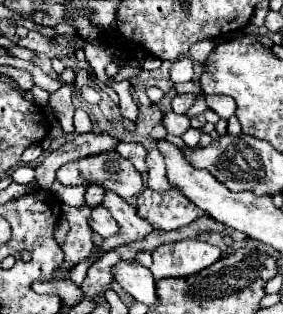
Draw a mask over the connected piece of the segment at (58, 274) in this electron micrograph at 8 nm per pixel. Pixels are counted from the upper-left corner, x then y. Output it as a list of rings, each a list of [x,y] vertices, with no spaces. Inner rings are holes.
[[[63,207],[61,209],[61,219],[65,219],[69,223],[69,233],[61,245],[63,249],[63,263],[59,265],[59,269],[53,273],[53,279],[65,279],[67,273],[79,265],[83,259],[89,257],[91,249],[93,249],[93,241],[91,235],[93,231],[89,229],[89,207]]]

